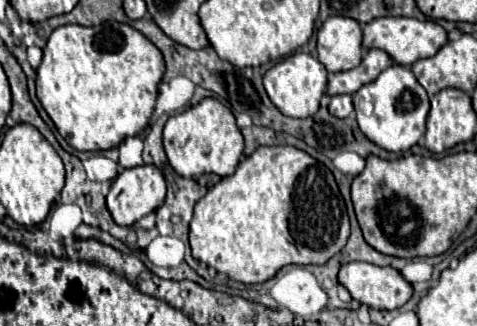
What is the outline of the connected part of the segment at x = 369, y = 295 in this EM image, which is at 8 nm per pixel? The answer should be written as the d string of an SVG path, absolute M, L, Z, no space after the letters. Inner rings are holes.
M350 262L340 268L338 280L356 302L376 310L396 310L414 294L412 284L390 266L382 268L368 262Z

